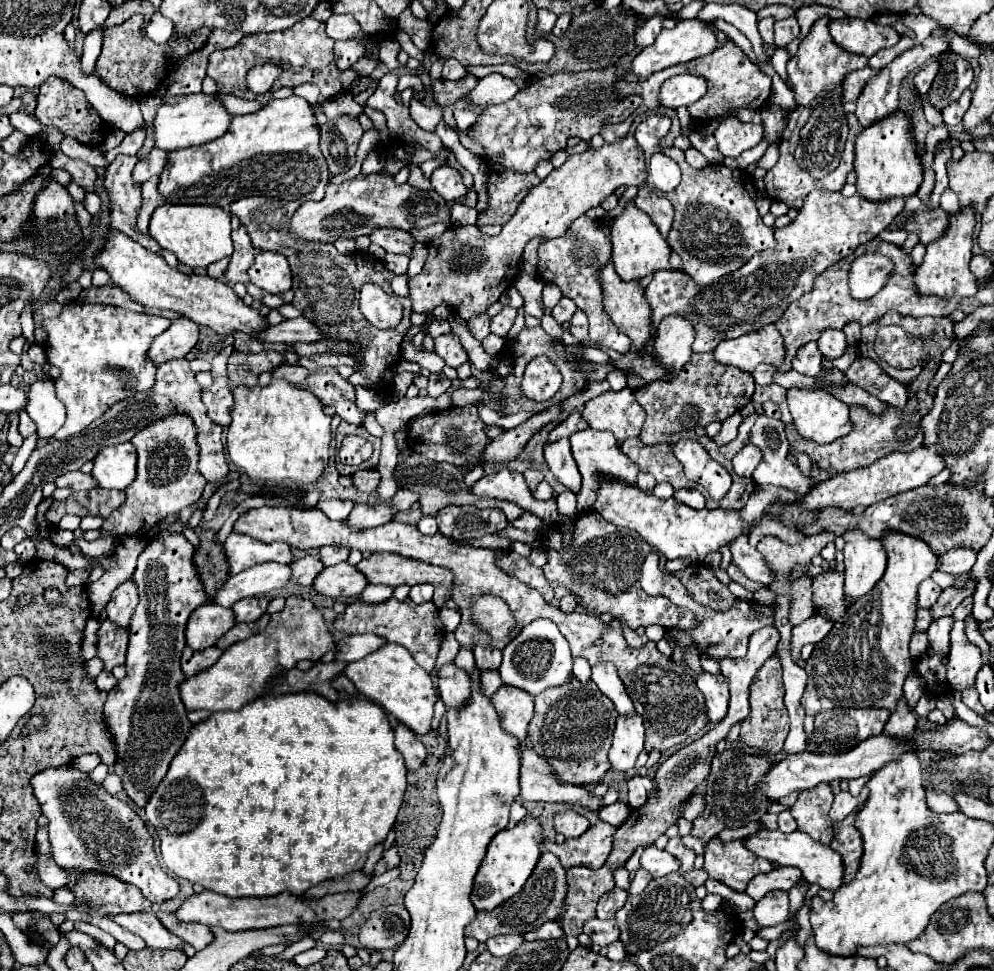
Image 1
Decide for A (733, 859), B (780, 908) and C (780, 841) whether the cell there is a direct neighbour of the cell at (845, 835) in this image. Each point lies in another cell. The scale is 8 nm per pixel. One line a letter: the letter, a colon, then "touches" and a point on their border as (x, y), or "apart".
A: apart
B: apart
C: touches (841, 861)

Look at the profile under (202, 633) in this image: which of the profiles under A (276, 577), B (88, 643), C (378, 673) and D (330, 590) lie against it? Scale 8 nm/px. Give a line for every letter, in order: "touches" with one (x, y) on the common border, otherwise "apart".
A: touches (221, 604)
B: apart
C: apart
D: apart

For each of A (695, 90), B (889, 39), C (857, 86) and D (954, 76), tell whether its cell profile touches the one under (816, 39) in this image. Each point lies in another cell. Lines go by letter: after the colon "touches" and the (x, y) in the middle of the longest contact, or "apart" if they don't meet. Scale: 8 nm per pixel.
A: apart
B: touches (840, 47)
C: touches (843, 87)
D: apart

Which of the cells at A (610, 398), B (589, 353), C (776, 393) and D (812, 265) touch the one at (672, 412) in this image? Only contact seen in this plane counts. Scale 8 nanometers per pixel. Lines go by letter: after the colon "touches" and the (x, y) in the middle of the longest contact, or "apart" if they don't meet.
A: touches (642, 410)
B: apart
C: touches (753, 392)
D: touches (701, 352)

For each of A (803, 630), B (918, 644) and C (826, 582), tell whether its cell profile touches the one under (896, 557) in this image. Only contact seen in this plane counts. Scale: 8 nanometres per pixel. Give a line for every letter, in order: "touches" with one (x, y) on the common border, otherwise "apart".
A: touches (827, 634)
B: touches (908, 645)
C: touches (844, 614)

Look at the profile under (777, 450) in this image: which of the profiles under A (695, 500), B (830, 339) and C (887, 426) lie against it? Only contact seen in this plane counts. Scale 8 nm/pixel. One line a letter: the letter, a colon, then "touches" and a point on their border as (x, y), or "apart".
A: apart
B: apart
C: touches (786, 435)

